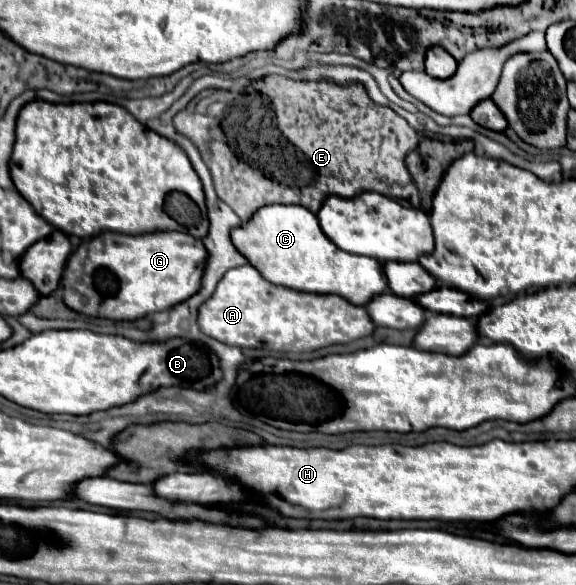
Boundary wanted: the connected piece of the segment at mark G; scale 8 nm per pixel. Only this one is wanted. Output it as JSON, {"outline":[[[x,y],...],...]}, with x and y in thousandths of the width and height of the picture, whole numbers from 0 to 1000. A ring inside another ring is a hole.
{"outline":[[[285,395],[285,398],[253,398],[253,402],[215,402],[215,398],[174,398],[153,412],[142,412],[132,429],[125,429],[115,460],[108,467],[104,497],[111,518],[132,535],[153,542],[181,542],[194,549],[233,549],[274,532],[285,532],[326,508],[333,508],[351,477],[358,450],[358,426],[351,412],[337,409],[326,398]]]}

